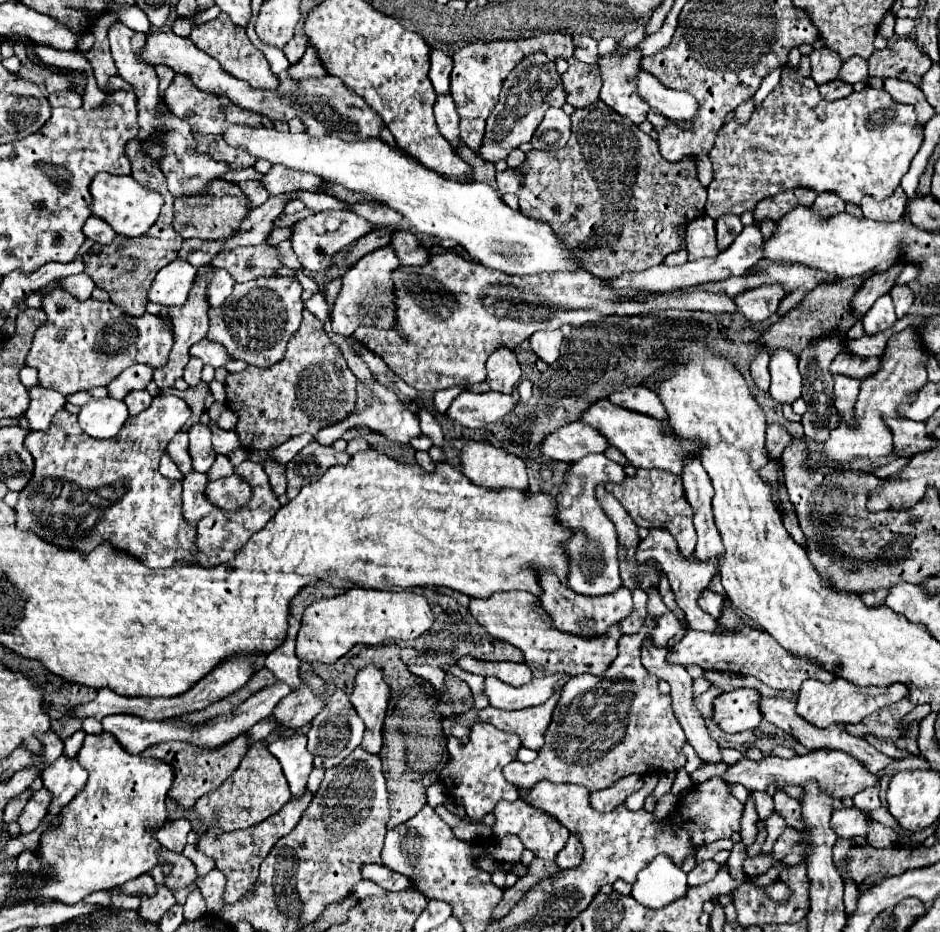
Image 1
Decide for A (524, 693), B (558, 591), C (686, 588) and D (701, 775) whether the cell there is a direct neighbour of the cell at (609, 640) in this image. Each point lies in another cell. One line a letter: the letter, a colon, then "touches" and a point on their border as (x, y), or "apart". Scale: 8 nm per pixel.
A: touches (551, 676)
B: touches (568, 631)
C: apart
D: apart

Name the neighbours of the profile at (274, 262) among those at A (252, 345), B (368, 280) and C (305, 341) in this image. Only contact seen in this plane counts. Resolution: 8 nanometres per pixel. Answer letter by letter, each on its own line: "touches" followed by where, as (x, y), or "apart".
A: touches (256, 278)
B: apart
C: apart

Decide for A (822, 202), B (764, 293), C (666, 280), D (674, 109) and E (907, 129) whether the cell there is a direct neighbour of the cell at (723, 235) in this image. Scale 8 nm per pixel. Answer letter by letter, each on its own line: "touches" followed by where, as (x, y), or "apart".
A: apart
B: apart
C: touches (731, 240)
D: apart
E: touches (725, 213)

